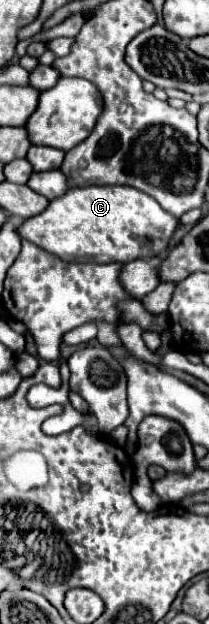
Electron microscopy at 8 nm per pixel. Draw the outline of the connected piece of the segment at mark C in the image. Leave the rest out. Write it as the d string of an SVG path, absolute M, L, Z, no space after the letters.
M88 186L68 188L62 198L54 198L42 214L28 218L20 226L20 236L64 260L80 262L132 262L136 258L162 256L180 220L164 212L160 204L130 186Z

